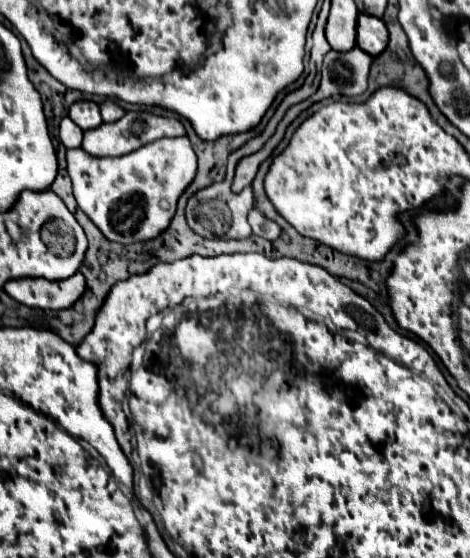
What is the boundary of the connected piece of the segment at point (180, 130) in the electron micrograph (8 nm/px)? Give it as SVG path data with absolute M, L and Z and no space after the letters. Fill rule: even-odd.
M128 110L120 120L112 124L100 124L98 128L84 132L82 148L94 156L124 156L158 138L174 138L174 136L184 136L184 126L178 118L166 118L166 116L156 116L152 112Z

